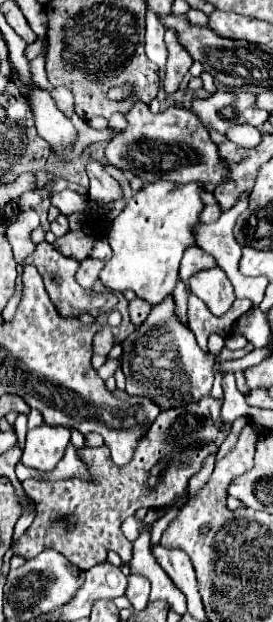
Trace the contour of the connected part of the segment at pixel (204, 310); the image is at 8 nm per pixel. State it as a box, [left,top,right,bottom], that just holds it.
[189,294,251,350]

